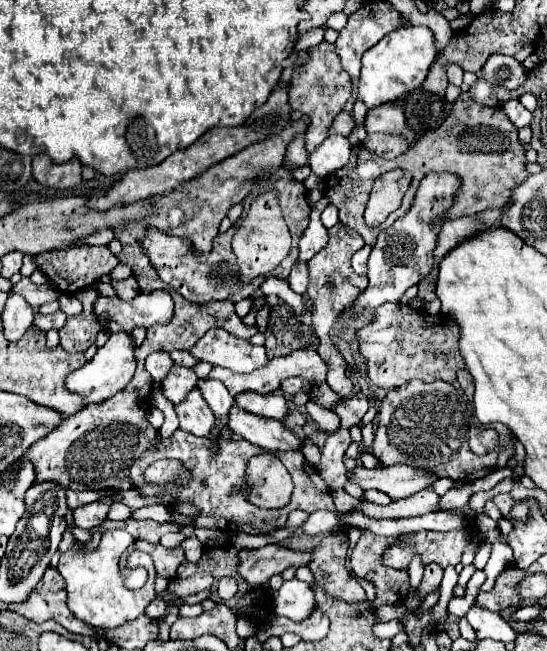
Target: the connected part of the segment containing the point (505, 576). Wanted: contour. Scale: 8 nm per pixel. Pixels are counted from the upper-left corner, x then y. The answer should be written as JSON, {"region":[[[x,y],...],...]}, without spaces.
{"region":[[[506,568],[500,572],[500,576],[496,578],[496,584],[492,588],[492,592],[480,592],[476,604],[480,608],[488,608],[490,612],[502,612],[508,606],[522,606],[522,604],[530,604],[530,600],[522,600],[520,596],[516,596],[514,592],[514,582],[522,580],[526,576],[524,570],[520,568]]]}

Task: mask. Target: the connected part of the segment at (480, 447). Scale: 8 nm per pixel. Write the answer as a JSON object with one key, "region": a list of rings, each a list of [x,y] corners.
{"region":[[[493,429],[470,430],[470,450],[474,454],[488,454],[494,448],[498,448],[498,440],[500,440],[498,432]]]}

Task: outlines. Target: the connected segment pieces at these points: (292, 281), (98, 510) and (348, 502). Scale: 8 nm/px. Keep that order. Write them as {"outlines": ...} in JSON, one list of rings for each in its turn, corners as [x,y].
{"outlines":[[[[298,262],[296,266],[292,266],[292,272],[288,276],[288,284],[296,294],[304,294],[306,286],[308,286],[308,266],[304,262]]],[[[96,500],[90,502],[88,506],[78,506],[74,510],[74,522],[76,526],[90,530],[94,526],[100,526],[108,514],[108,502],[106,500]]],[[[343,489],[335,490],[331,493],[337,511],[346,513],[359,511],[362,501],[347,494]]]]}

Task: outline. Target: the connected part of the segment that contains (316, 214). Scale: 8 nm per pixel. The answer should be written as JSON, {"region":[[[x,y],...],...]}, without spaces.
{"region":[[[314,204],[312,212],[310,212],[310,224],[304,230],[304,234],[298,240],[298,250],[300,250],[300,260],[308,262],[314,254],[318,254],[324,248],[326,242],[326,228],[320,222],[320,214],[322,214],[322,206]]]}

